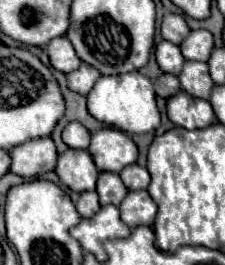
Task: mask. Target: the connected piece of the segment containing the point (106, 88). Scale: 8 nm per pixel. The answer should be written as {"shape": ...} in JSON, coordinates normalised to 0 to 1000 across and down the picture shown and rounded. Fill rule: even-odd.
{"shape":[[[613,268],[551,275],[551,283],[489,283],[444,291],[409,336],[409,351],[382,358],[391,381],[391,426],[436,449],[444,464],[471,464],[489,479],[516,479],[560,502],[667,502],[711,479],[711,426],[693,404],[693,351],[684,321],[658,291],[640,291]]]}

